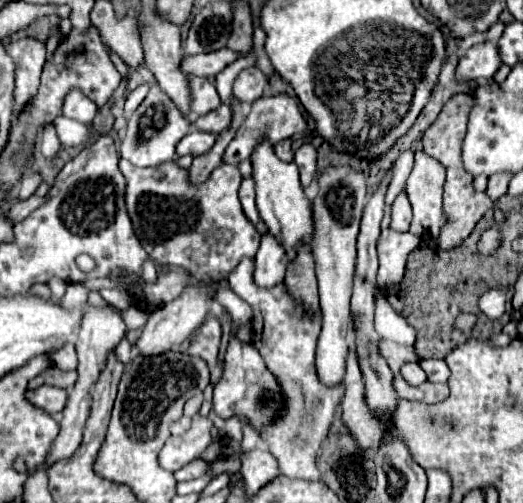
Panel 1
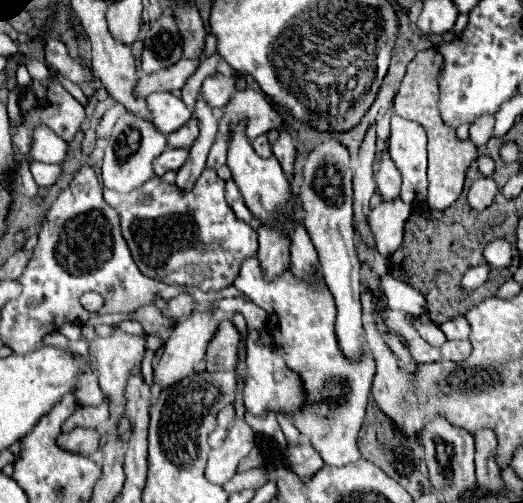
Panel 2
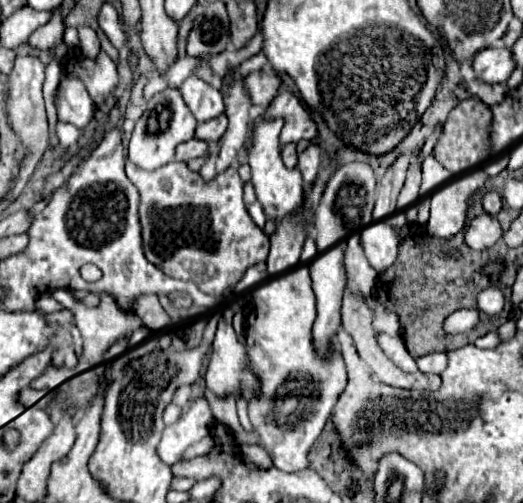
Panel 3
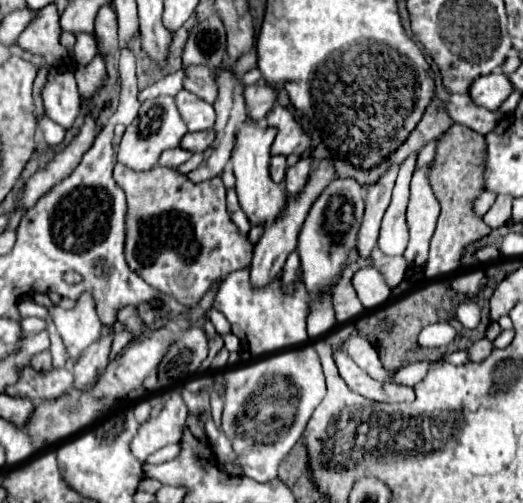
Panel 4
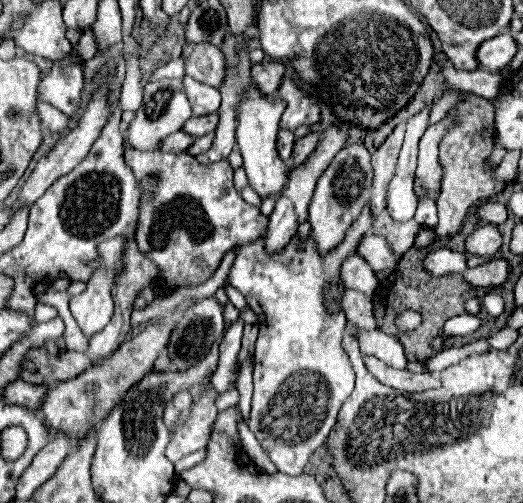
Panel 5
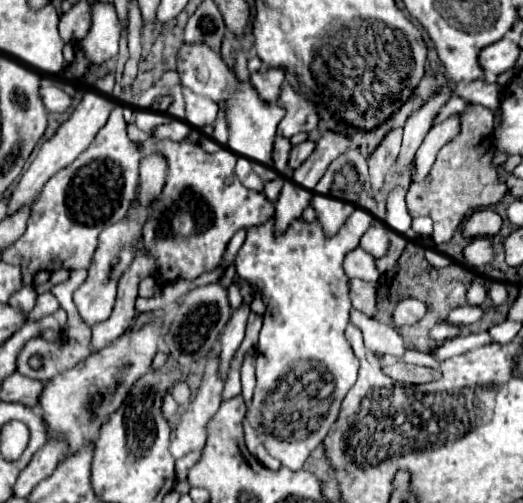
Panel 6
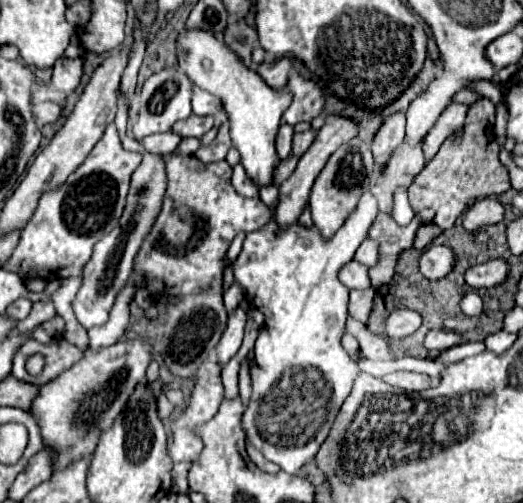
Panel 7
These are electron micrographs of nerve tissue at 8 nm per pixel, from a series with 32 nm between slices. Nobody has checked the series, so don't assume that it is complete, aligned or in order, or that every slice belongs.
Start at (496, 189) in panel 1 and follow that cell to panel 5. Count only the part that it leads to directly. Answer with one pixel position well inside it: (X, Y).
(509, 166)

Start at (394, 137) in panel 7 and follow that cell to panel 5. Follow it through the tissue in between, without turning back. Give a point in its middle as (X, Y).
(385, 158)

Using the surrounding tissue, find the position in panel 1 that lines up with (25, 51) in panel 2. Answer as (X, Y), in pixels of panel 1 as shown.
(74, 5)

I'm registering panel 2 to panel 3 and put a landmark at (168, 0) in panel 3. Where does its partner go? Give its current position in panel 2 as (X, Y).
(113, 22)

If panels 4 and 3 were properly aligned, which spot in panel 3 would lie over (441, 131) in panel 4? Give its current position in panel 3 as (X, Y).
(452, 107)

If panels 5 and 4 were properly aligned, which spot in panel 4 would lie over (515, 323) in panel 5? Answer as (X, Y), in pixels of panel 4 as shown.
(490, 337)

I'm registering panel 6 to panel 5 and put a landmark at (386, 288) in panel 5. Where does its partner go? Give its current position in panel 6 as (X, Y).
(390, 277)

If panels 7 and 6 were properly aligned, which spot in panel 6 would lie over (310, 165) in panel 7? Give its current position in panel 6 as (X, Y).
(306, 175)

